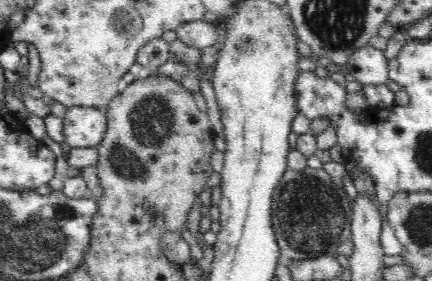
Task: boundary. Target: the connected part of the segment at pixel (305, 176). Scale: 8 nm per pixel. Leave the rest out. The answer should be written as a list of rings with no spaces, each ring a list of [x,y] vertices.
[[[307,167],[302,172],[287,169],[272,203],[273,229],[282,260],[320,259],[336,255],[338,247],[350,238],[353,204],[345,188],[340,188],[324,169]]]

